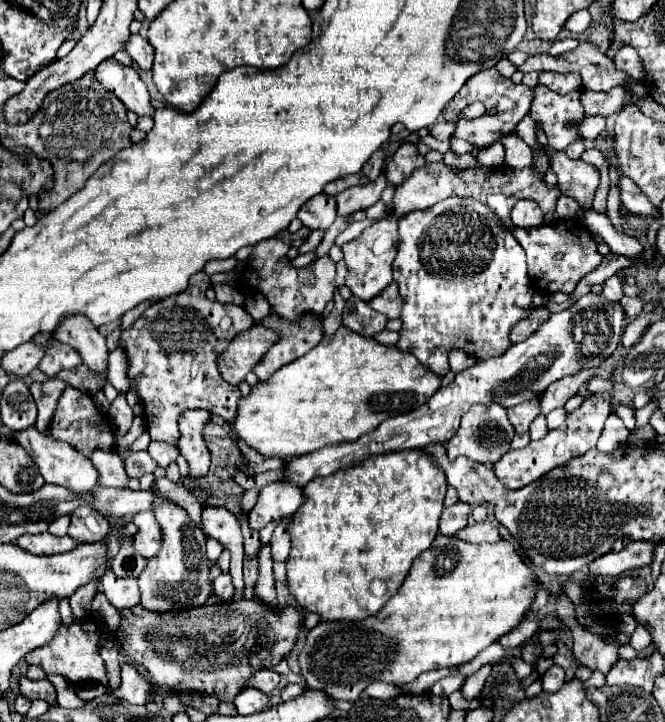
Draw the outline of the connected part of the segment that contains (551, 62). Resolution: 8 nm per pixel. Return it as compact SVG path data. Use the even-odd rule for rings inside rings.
M588 41L580 43L580 45L576 47L576 51L570 51L570 53L560 55L560 57L552 57L552 55L548 55L548 53L530 55L530 57L526 59L526 63L520 65L518 69L520 69L522 73L528 73L528 71L538 71L538 73L540 73L540 71L554 71L554 73L578 71L578 73L582 75L582 85L584 85L584 89L608 91L608 89L612 89L612 87L616 87L616 85L632 85L632 91L634 91L638 97L644 97L644 95L646 95L646 89L644 89L642 83L632 81L632 79L630 79L626 73L622 73L622 71L616 71L612 59L606 57L596 45L592 45L592 43L588 43Z

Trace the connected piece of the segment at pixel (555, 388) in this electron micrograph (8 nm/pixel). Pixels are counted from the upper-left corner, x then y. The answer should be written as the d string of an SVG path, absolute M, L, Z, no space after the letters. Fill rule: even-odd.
M592 367L592 369L582 369L578 371L576 375L568 375L556 383L552 383L546 391L546 395L542 397L542 415L548 415L552 409L556 407L562 407L566 405L566 401L580 389L584 387L592 375L598 373L598 367Z

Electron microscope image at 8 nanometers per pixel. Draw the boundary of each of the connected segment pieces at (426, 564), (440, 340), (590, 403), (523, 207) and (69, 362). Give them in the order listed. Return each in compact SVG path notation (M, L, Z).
M436 535L432 547L414 559L404 583L378 615L364 621L320 621L314 629L310 629L298 659L306 685L326 691L334 699L356 701L360 691L370 681L406 685L424 671L454 669L472 661L482 649L498 641L502 635L514 631L530 611L538 585L538 577L504 539L498 543L472 545L456 537Z
M450 197L444 199L424 211L410 211L408 215L398 219L398 251L396 251L396 259L394 259L394 281L398 281L400 287L400 295L404 299L404 307L402 307L402 329L400 329L400 339L398 339L398 347L402 351L410 351L418 357L420 363L424 363L426 367L430 367L434 373L438 375L446 375L450 371L448 365L448 351L452 349L462 349L468 355L474 355L478 361L484 361L488 357L496 357L500 353L504 353L512 343L508 341L508 331L510 327L526 317L526 311L532 307L532 293L534 293L534 285L526 273L526 255L524 249L518 245L518 241L512 237L510 229L506 229L506 225L502 225L500 217L496 213L492 213L486 205L482 205L476 199L466 199L466 197Z
M612 391L590 395L582 407L574 409L568 415L564 429L552 429L552 431L548 431L548 435L544 439L530 441L530 445L526 445L522 449L512 449L498 463L494 463L492 469L498 477L498 481L502 481L502 485L508 489L520 489L520 487L536 481L538 477L546 475L550 469L564 465L572 457L586 453L588 449L592 449L596 445L596 441L602 433L604 421L610 413L612 413Z
M518 201L512 209L512 223L516 227L536 227L544 221L544 213L542 209L538 209L538 205L534 205L534 201Z
M56 343L56 345L48 347L48 351L46 351L44 359L40 361L38 369L46 377L56 377L56 373L60 373L62 369L74 369L80 363L82 361L80 361L78 353L74 353L74 349L70 349L70 345Z

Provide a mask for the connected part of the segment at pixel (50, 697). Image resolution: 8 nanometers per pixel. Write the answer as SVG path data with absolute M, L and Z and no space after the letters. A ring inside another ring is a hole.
M20 675L18 677L18 695L24 695L28 699L44 699L50 705L56 703L56 691L48 679L32 681L26 675Z

